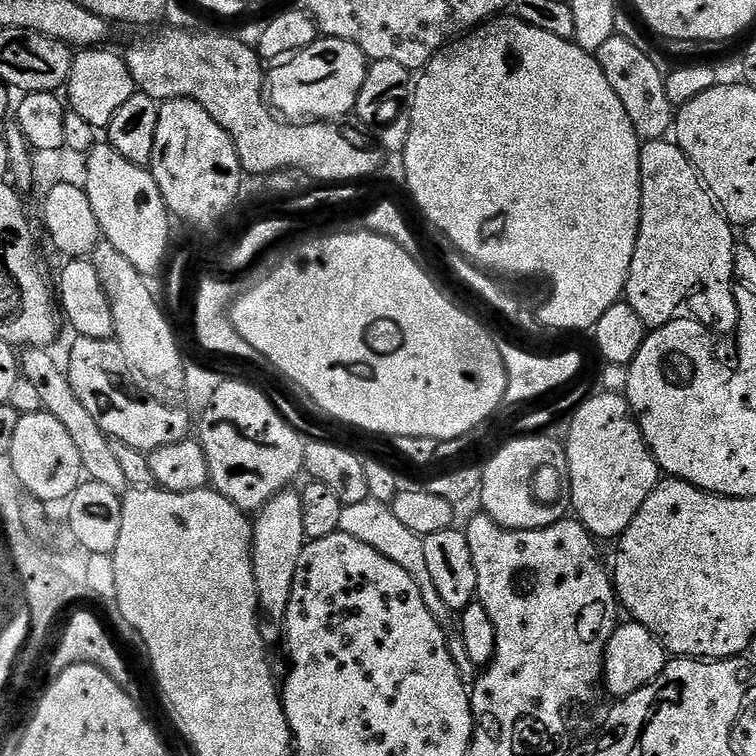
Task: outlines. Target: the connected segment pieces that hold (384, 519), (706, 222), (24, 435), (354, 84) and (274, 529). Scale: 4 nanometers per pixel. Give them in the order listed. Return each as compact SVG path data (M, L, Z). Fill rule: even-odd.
M371 498L362 502L346 504L342 510L340 531L350 534L350 538L358 538L358 542L366 542L366 546L374 546L374 550L378 550L378 554L390 558L390 562L398 562L398 566L402 566L402 570L406 570L406 574L410 574L410 578L414 578L430 614L440 618L448 612L446 602L442 602L433 580L430 579L430 569L426 567L424 537L414 534L414 530L402 526L402 522L398 522L398 518L394 518L389 505Z
M671 139L650 140L641 147L640 181L640 233L624 296L638 318L642 318L645 329L651 330L673 320L685 305L692 284L733 276L738 236L708 193L696 167Z
M35 412L21 416L14 430L14 442L8 456L13 460L12 475L21 489L29 496L40 500L67 501L72 492L82 483L82 458L78 458L78 449L70 439L66 426L58 422L49 412Z
M317 38L311 46L303 48L294 56L289 56L283 62L277 63L276 68L266 76L266 96L271 107L281 117L292 122L336 122L353 111L356 99L362 90L362 82L366 82L368 65L370 61L358 46L354 46L345 40L334 40L331 38Z
M299 491L279 492L266 507L255 513L252 526L252 565L260 610L267 619L269 616L276 622L283 621L286 606L290 606L290 590L294 590L294 574L298 570L298 558L305 543Z

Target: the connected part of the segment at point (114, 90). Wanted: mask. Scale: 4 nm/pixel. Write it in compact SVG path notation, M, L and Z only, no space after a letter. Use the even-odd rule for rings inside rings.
M97 46L77 51L72 57L72 69L66 85L67 107L97 130L107 129L114 114L118 114L123 104L130 102L130 98L138 91L123 55L119 51L107 52L106 49L107 47Z

